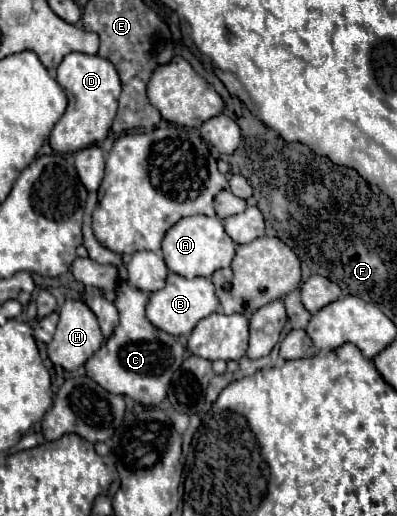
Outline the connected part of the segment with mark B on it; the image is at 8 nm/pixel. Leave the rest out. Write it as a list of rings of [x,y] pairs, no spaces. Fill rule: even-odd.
[[[169,274],[167,276],[167,286],[163,290],[157,290],[153,294],[149,294],[149,302],[147,302],[147,318],[153,326],[157,326],[159,330],[165,330],[171,336],[189,336],[193,326],[213,314],[217,310],[219,302],[215,296],[215,288],[213,282],[209,278],[183,278],[179,274]]]

